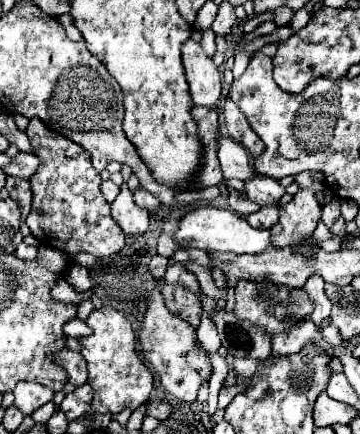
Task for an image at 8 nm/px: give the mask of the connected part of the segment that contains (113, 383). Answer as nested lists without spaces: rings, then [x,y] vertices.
[[[107,305],[93,309],[85,323],[93,329],[89,337],[79,339],[79,343],[83,345],[81,355],[85,357],[89,369],[87,383],[95,391],[91,407],[95,409],[95,413],[121,413],[127,407],[137,409],[149,399],[149,393],[153,389],[153,375],[135,351],[135,335],[131,323],[125,319],[125,315]]]

